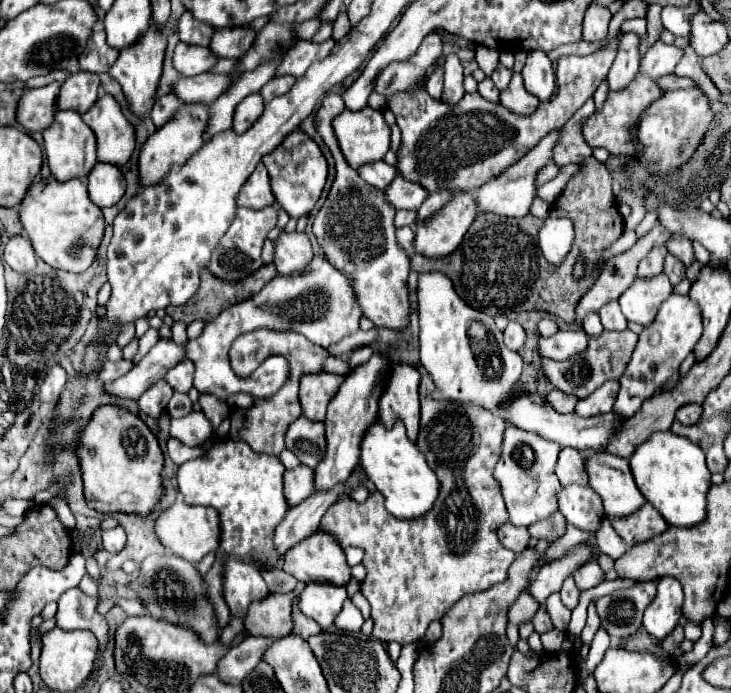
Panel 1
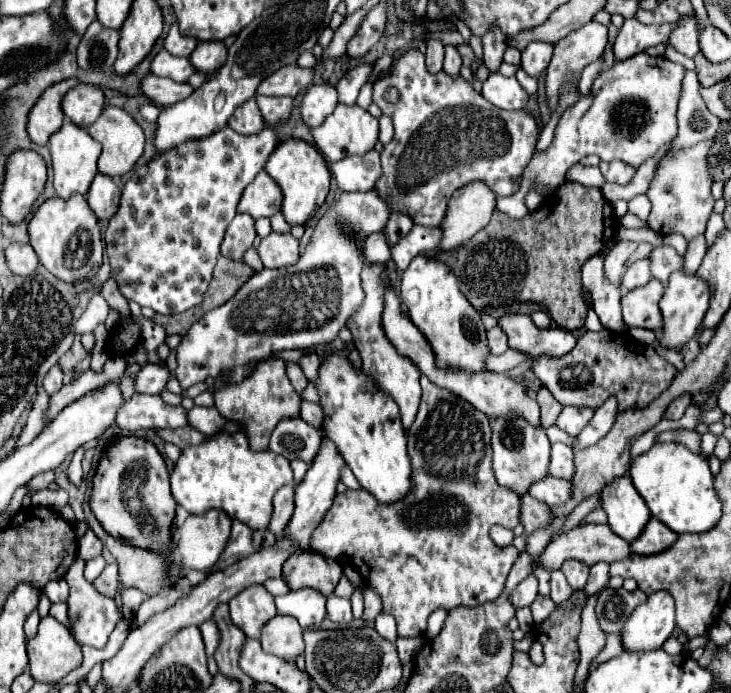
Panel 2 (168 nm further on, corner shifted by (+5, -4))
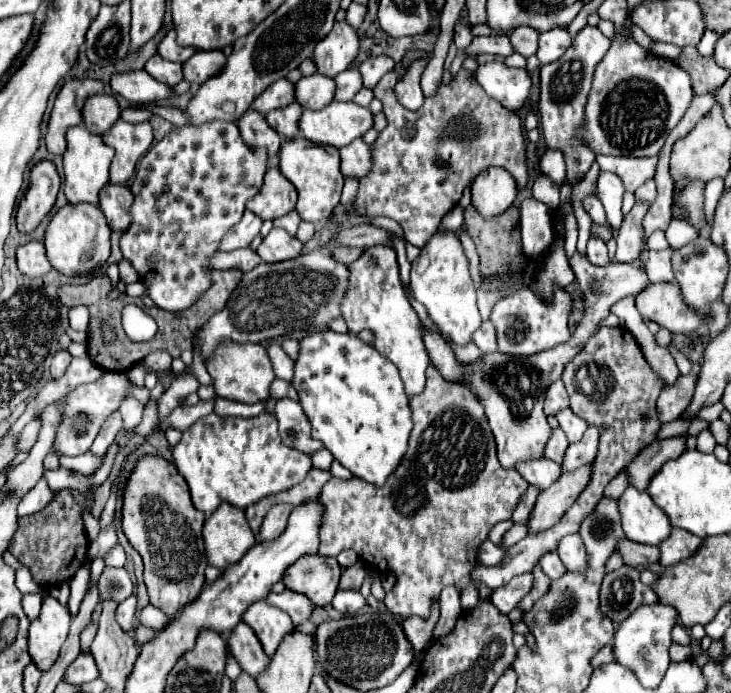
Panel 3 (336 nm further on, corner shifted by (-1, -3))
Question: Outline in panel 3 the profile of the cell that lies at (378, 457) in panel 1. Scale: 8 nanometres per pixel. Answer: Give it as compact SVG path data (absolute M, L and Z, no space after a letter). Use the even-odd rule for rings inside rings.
M331 329L317 331L301 339L299 347L301 351L295 361L295 375L291 385L295 387L299 403L311 423L313 439L319 439L325 449L329 449L331 455L355 477L383 485L405 455L409 433L413 429L409 399L403 391L403 381L397 367L389 359L383 359L375 347L359 341L351 333L335 333Z

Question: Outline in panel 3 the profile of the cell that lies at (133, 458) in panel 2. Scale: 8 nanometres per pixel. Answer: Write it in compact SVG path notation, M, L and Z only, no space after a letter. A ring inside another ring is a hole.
M157 455L141 457L125 487L123 531L129 539L129 543L133 545L133 549L143 557L145 585L149 589L151 605L155 605L169 617L179 613L185 603L193 601L205 585L207 555L205 555L205 545L203 545L203 535L201 535L203 523L205 523L205 515L193 507L191 497L189 497L189 487L185 483L185 479L179 475L179 471L175 469L175 465Z

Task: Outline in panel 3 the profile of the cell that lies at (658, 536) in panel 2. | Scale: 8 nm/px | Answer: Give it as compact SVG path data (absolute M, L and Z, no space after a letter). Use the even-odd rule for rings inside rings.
M673 527L669 539L665 539L659 545L659 549L661 549L661 565L671 567L675 563L681 563L683 559L689 559L701 547L701 543L703 543L703 539L699 539L697 535L691 535L689 531Z

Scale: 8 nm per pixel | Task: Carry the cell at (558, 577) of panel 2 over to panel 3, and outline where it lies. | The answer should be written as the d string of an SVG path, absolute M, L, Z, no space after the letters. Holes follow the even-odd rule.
M555 551L543 555L539 559L539 565L543 569L543 573L549 577L549 579L559 579L563 573L565 573L565 567L563 567L563 561L559 559L559 555Z

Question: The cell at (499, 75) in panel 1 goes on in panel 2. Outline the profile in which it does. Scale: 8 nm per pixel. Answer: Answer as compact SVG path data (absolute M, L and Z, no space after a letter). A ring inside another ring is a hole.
M493 30L483 36L483 64L489 68L489 72L499 72L499 66L503 62L503 52L507 48L507 40L499 30Z

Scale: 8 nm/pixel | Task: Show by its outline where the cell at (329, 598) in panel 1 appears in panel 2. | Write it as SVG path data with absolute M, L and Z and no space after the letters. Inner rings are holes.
M313 588L291 590L289 594L275 598L277 612L295 616L301 628L305 630L321 626L321 622L327 616L325 604L327 604L327 596L321 596L321 592L315 592Z

